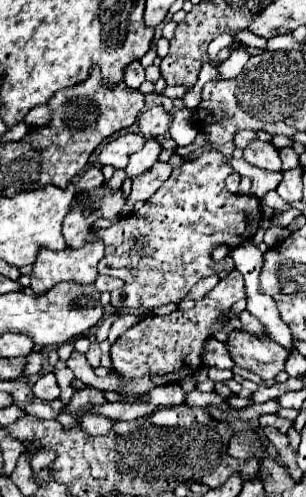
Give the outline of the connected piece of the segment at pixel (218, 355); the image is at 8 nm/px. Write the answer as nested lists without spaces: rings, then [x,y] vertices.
[[[209,338],[205,342],[205,348],[203,348],[203,354],[201,354],[201,360],[203,364],[207,366],[217,366],[217,368],[233,368],[233,360],[229,356],[229,350],[223,342],[215,340],[215,338]]]

